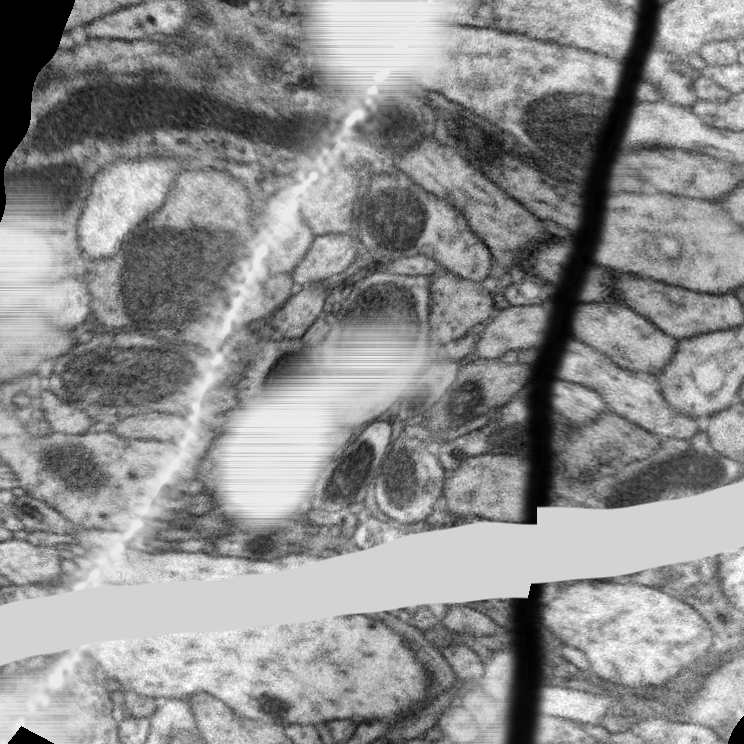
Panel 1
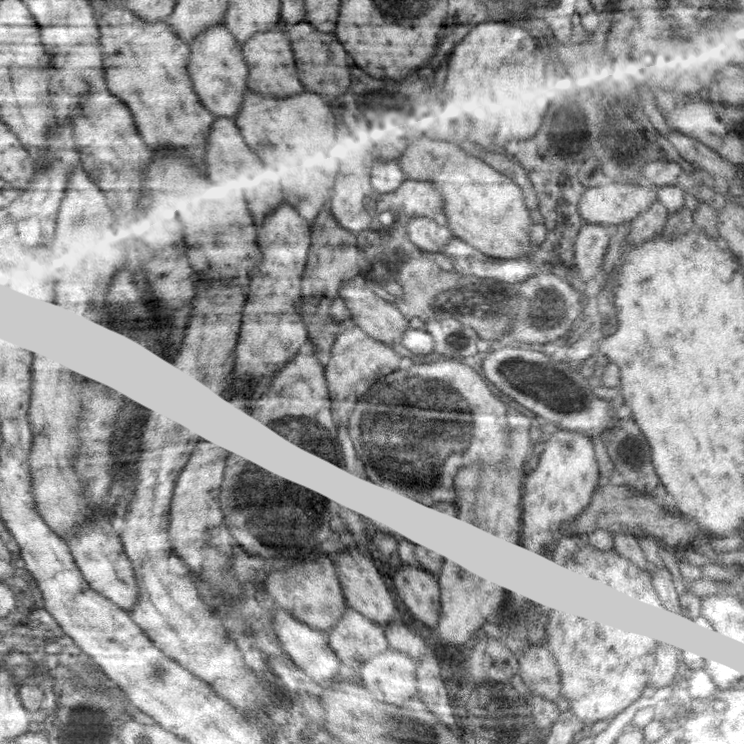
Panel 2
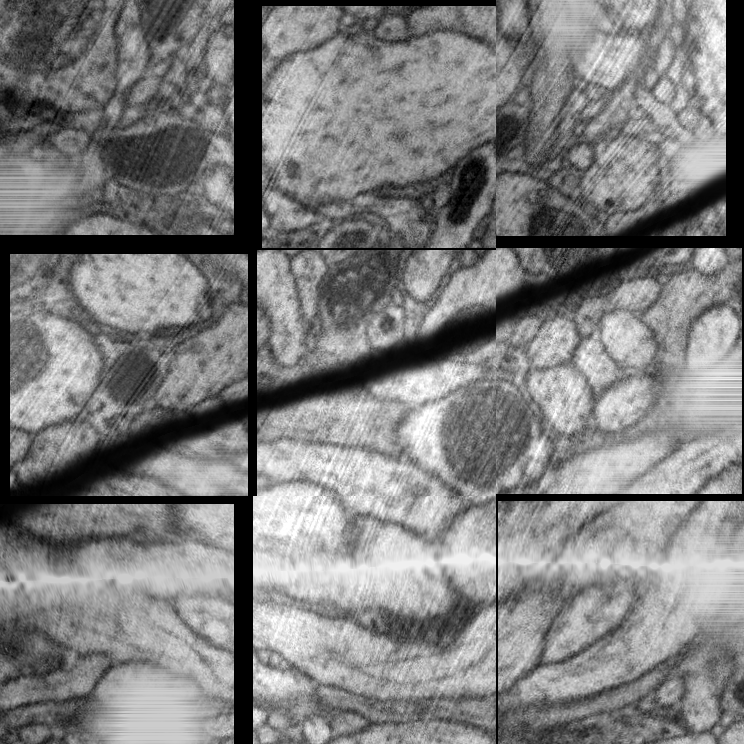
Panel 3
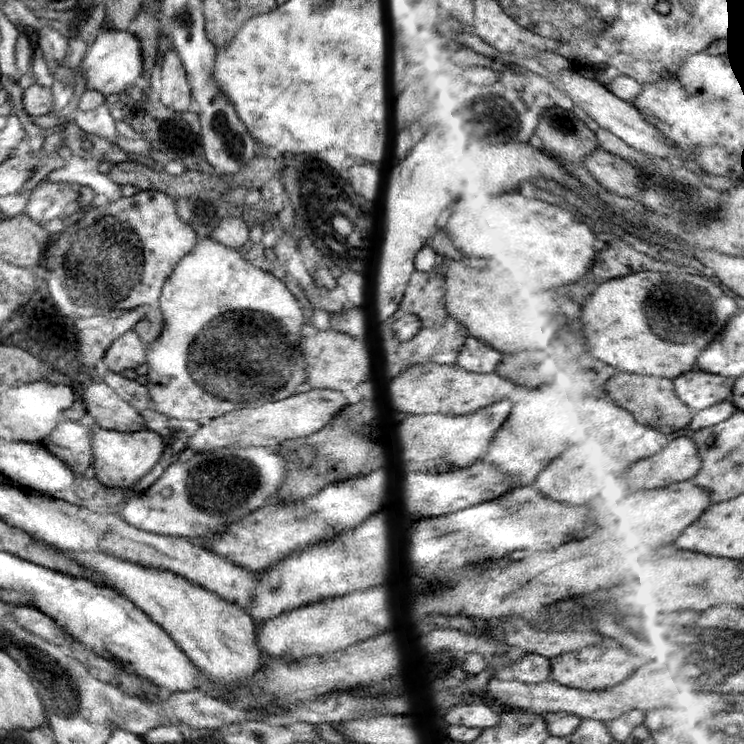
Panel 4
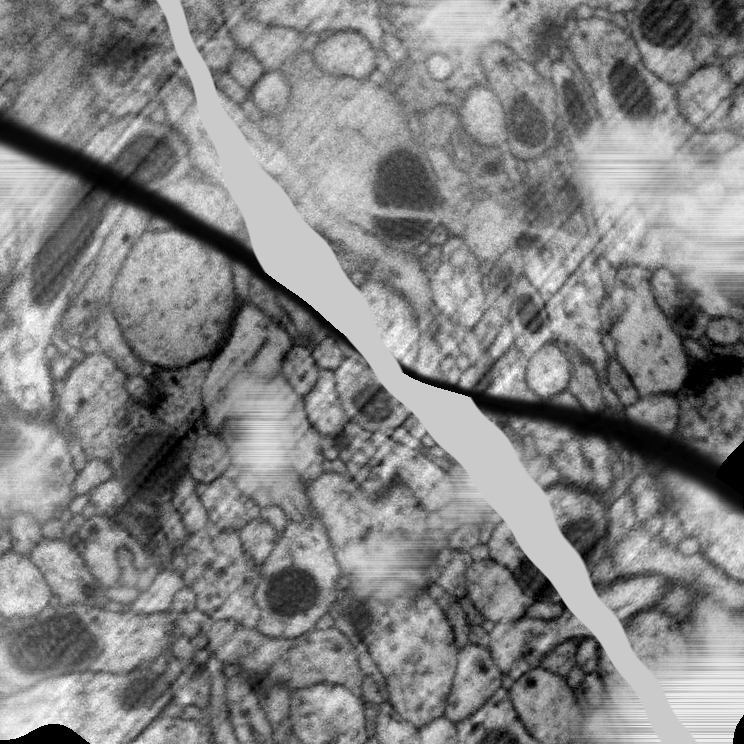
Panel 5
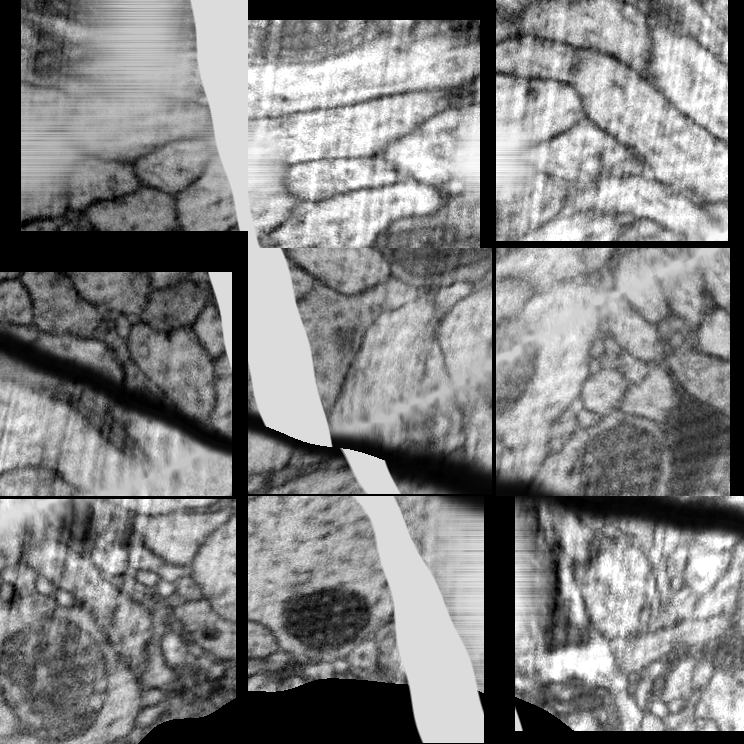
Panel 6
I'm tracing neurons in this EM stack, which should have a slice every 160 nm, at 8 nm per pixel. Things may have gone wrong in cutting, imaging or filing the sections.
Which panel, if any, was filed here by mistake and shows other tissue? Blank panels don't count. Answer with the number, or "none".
5

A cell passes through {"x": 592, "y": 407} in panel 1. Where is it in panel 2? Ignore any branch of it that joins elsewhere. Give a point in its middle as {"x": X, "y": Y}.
{"x": 384, "y": 178}

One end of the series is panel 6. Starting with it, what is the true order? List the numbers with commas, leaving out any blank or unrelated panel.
6, 4, 3, 2, 1

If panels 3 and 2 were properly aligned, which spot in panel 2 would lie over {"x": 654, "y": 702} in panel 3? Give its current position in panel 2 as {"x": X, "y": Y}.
{"x": 52, "y": 656}

